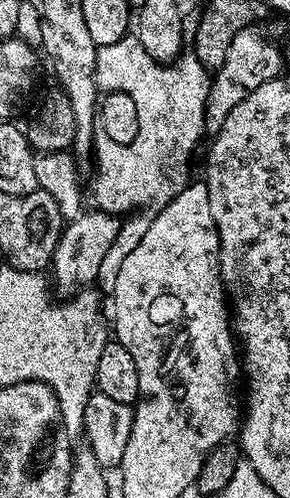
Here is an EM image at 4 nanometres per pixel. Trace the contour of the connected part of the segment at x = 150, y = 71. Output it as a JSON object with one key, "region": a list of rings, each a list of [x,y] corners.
{"region":[[[132,33],[113,44],[97,47],[96,55],[104,55],[104,59],[96,59],[96,63],[104,63],[104,67],[96,67],[97,88],[104,93],[123,93],[130,97],[130,101],[134,101],[134,106],[138,108],[138,137],[134,137],[134,141],[127,145],[118,145],[103,133],[95,136],[95,206],[109,213],[121,213],[120,211],[128,211],[131,207],[152,206],[152,209],[159,209],[190,182],[188,162],[191,161],[200,138],[205,138],[206,135],[204,114],[210,86],[209,68],[200,64],[200,58],[195,53],[181,54],[171,65],[158,63],[154,57],[150,57],[150,53],[146,53],[144,46]]]}

